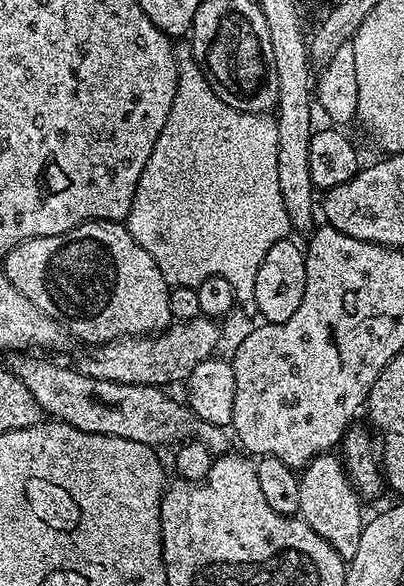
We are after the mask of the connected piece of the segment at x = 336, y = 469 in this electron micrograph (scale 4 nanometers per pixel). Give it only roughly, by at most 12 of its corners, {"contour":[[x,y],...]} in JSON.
{"contour":[[336,454],[300,472],[297,515],[346,561],[366,524]]}

